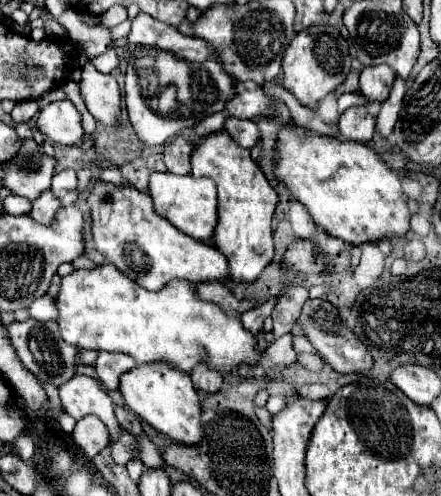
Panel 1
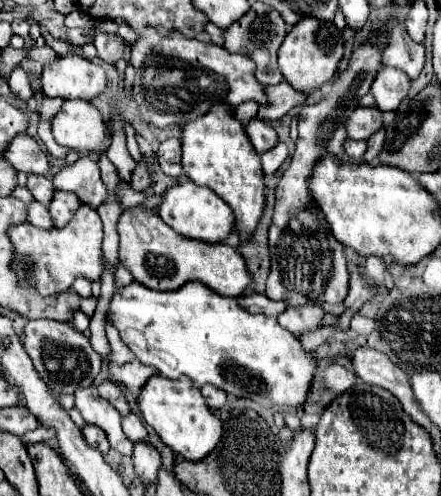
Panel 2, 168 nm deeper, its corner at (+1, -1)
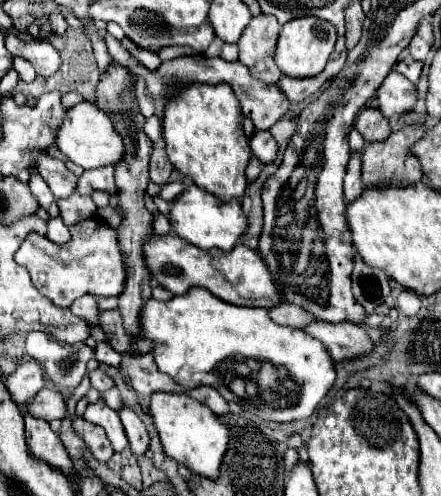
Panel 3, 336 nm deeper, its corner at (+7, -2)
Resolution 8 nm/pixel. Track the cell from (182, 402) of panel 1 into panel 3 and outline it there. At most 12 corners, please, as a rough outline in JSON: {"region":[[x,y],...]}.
{"region":[[156,392],[166,456],[220,476],[230,432],[188,394]]}

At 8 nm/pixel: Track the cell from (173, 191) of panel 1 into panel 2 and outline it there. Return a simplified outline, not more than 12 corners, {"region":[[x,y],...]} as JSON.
{"region":[[184,181],[162,193],[158,215],[182,237],[224,241],[232,209]]}

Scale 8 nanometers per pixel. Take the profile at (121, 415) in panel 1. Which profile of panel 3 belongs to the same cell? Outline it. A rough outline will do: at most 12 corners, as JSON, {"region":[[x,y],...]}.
{"region":[[100,368],[90,372],[90,384],[98,392],[114,386]]}

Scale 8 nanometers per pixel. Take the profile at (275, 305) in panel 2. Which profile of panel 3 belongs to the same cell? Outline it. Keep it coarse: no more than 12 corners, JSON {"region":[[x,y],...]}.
{"region":[[280,304],[270,308],[276,324],[304,328],[316,322],[296,304]]}

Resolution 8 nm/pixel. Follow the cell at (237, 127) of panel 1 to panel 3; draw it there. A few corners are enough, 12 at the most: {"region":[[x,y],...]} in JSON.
{"region":[[256,132],[250,148],[262,164],[274,162],[278,144],[270,132]]}

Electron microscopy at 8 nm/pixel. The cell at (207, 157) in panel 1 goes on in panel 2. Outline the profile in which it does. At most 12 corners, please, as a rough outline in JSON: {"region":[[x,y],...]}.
{"region":[[214,105],[182,129],[182,167],[250,239],[266,207],[260,155]]}

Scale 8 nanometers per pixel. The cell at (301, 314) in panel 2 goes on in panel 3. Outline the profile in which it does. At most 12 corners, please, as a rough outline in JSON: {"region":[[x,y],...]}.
{"region":[[318,320],[304,332],[322,340],[336,362],[368,356],[362,326]]}

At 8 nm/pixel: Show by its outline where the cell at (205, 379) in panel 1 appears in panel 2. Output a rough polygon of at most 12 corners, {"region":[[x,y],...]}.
{"region":[[212,385],[202,387],[202,395],[210,409],[226,403],[226,393]]}

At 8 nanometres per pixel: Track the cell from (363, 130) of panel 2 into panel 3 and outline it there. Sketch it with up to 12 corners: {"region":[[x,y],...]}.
{"region":[[372,106],[360,110],[354,128],[366,142],[392,132],[388,118]]}

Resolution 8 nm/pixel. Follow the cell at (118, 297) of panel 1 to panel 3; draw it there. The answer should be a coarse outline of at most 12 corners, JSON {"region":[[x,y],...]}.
{"region":[[192,288],[150,298],[142,336],[186,390],[248,356],[286,368],[300,400],[270,422],[308,418],[334,386],[320,340]]}

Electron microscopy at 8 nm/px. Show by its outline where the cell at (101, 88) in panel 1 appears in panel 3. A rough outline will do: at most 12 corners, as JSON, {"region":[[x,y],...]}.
{"region":[[6,34],[12,56],[28,60],[38,76],[58,70],[60,54],[46,40]]}

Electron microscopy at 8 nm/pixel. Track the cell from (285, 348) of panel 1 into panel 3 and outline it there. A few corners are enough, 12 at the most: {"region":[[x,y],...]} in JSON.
{"region":[[354,254],[352,288],[368,314],[388,294],[388,276]]}

